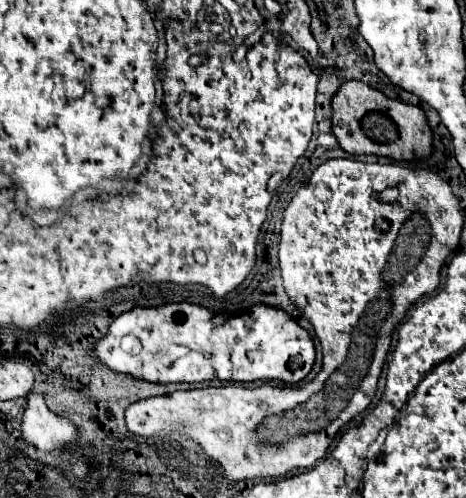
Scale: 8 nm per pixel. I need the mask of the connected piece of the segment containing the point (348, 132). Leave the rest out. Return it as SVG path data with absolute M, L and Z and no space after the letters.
M345 81L333 97L333 135L351 155L383 155L395 161L415 161L431 155L431 129L423 109L391 99L363 81Z

